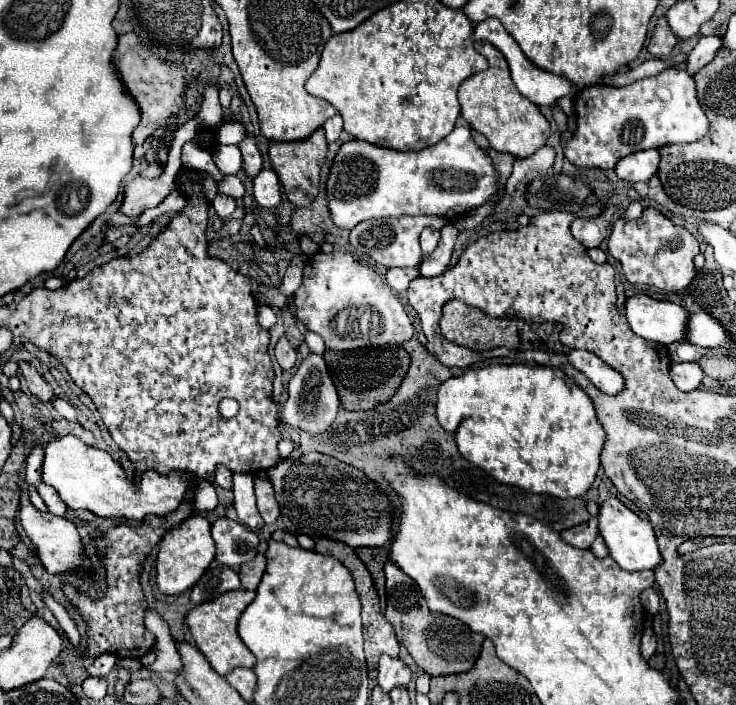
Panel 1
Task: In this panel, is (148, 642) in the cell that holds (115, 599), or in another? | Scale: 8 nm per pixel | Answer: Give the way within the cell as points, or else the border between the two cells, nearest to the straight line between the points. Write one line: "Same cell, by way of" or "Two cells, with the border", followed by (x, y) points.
Same cell, by way of (130, 599), (131, 628), (145, 644)

